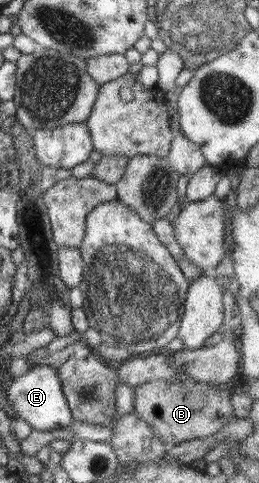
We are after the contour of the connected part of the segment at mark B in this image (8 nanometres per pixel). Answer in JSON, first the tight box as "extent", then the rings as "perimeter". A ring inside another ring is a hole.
{"extent":[133,380,237,447],"perimeter":[[[155,380],[133,387],[135,389],[135,408],[133,413],[147,421],[161,441],[169,447],[180,442],[205,438],[219,432],[237,416],[233,412],[232,386],[223,383],[166,382]]]}

